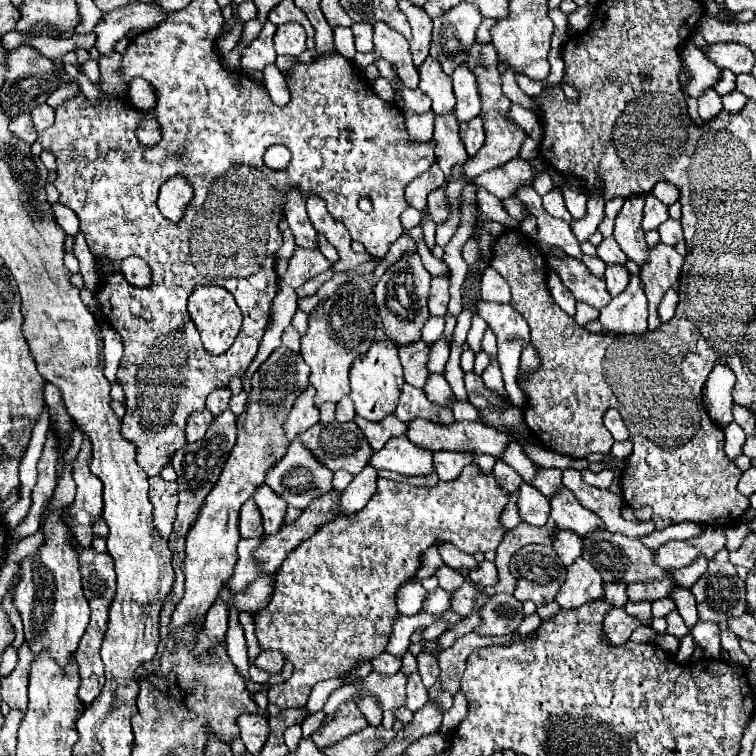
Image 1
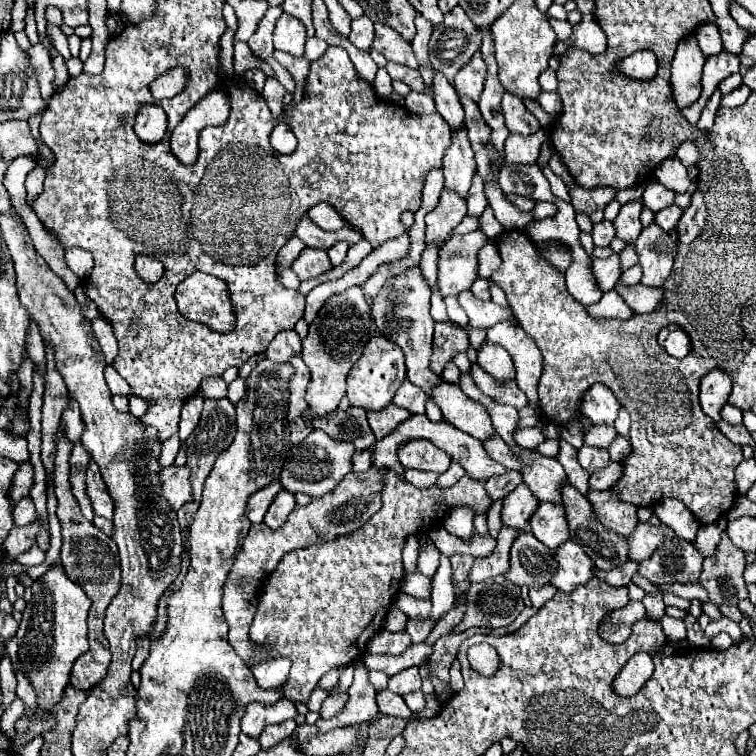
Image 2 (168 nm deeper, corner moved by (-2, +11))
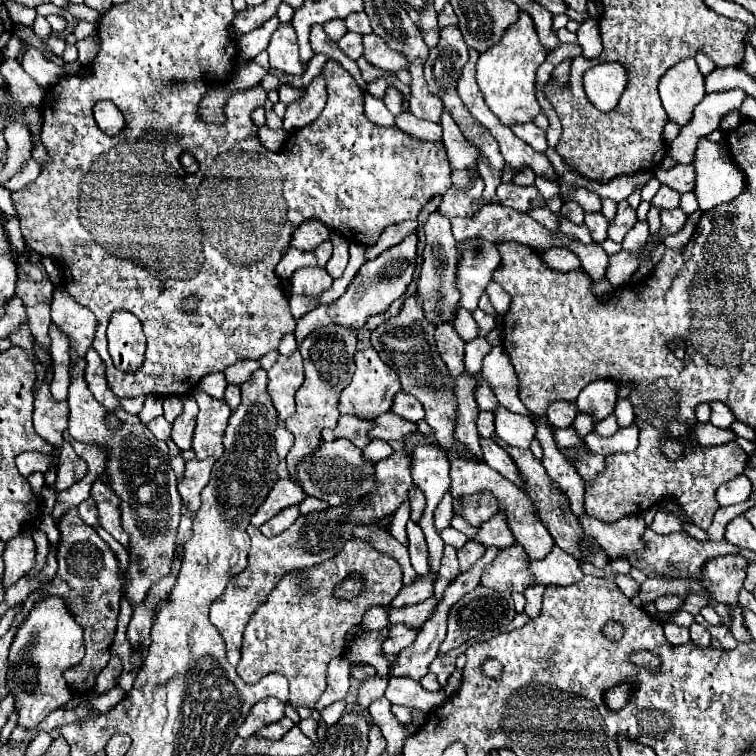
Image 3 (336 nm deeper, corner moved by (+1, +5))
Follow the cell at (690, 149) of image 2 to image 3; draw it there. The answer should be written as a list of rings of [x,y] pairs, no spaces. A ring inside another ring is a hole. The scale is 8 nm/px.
[[[708,137],[700,139],[694,151],[694,195],[702,211],[726,203],[744,191],[744,175],[732,157],[726,155],[726,147],[708,141]]]

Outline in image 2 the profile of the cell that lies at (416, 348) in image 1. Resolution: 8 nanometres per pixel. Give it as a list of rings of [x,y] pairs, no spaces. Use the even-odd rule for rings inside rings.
[[[435,323],[435,337],[433,337],[433,357],[431,357],[431,369],[435,373],[443,373],[445,365],[457,355],[467,351],[469,339],[467,331],[461,327],[455,327],[455,323]]]

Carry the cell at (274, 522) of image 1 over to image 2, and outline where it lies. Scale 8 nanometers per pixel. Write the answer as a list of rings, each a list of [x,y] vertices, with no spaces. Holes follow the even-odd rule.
[[[283,491],[279,493],[279,497],[275,497],[275,501],[271,503],[269,507],[269,513],[265,515],[265,523],[271,527],[271,529],[279,529],[287,515],[295,509],[295,495],[289,493],[289,491]]]

